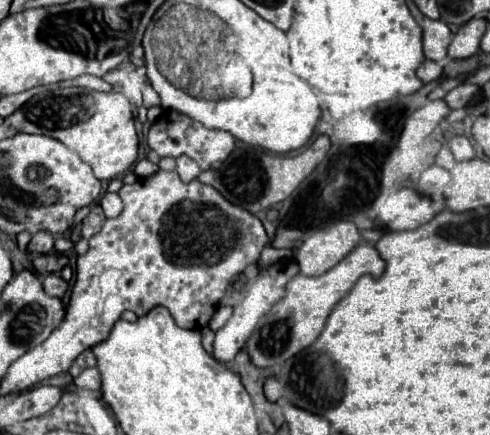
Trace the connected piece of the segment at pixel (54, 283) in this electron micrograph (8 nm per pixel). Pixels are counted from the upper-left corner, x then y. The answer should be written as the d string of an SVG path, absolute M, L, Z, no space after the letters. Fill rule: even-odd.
M46 274L42 276L42 286L44 286L44 292L48 296L56 296L56 298L62 298L68 290L68 284L62 280L60 274Z

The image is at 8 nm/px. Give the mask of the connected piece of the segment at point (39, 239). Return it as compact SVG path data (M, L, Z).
M36 232L28 244L28 252L50 254L54 250L54 236L50 232Z

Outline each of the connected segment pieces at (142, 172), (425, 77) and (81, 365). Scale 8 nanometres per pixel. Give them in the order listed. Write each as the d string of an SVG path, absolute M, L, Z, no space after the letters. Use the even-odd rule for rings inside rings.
M144 158L144 160L136 162L134 172L136 172L136 176L138 176L138 178L146 178L146 176L156 174L156 172L158 172L158 166L156 166L156 164L152 164L150 160L146 160L146 158Z
M426 60L426 62L418 68L418 72L416 72L416 74L420 76L420 80L422 80L424 84L428 84L428 82L432 82L432 80L436 80L436 78L440 78L440 76L442 76L442 66L440 66L438 62Z
M84 350L84 352L74 360L74 364L72 364L72 368L70 368L70 374L76 378L82 370L86 370L86 368L90 368L90 366L94 366L94 364L96 364L94 354L92 354L90 350Z

